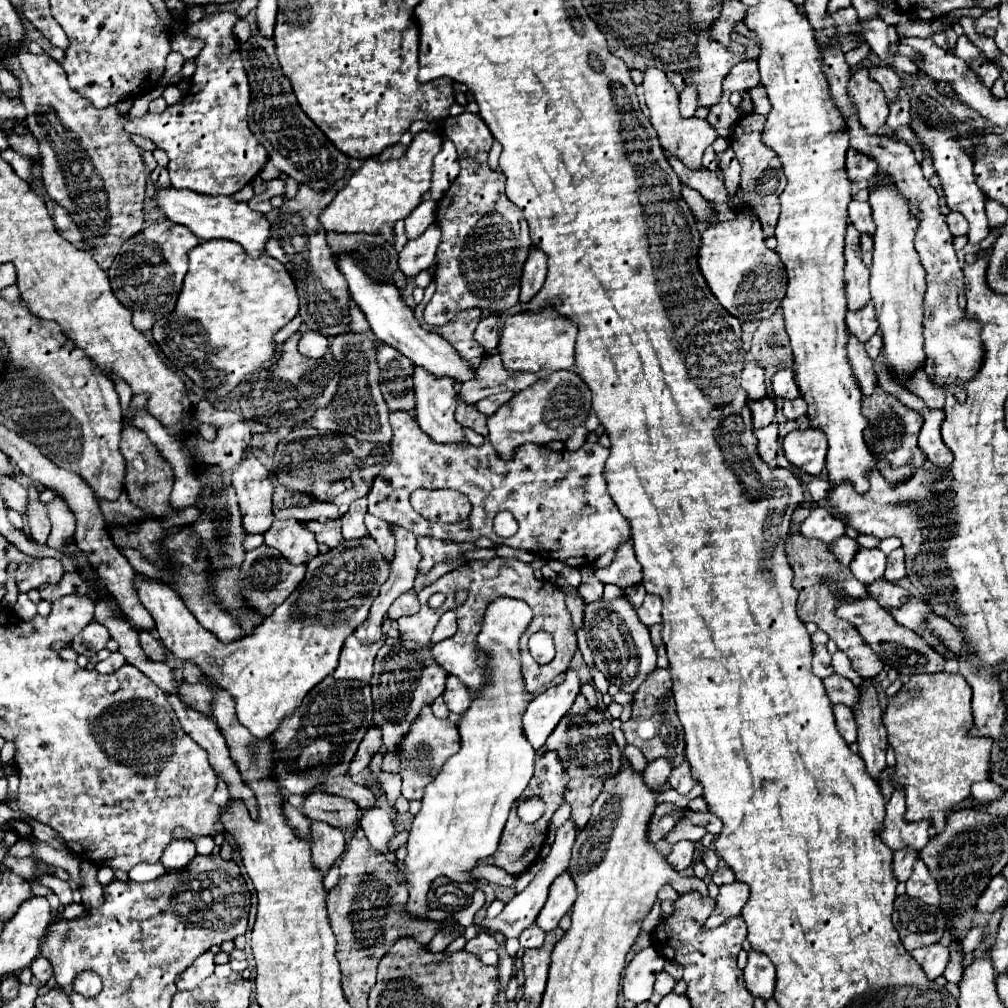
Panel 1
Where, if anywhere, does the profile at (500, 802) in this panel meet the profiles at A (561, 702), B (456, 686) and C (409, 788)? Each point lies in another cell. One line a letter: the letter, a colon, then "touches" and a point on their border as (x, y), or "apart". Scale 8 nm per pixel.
A: touches (523, 727)
B: touches (468, 704)
C: touches (445, 761)

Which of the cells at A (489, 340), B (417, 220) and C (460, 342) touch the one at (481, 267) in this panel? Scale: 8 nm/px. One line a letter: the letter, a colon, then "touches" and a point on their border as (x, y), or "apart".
A: touches (492, 311)
B: touches (435, 211)
C: touches (457, 313)

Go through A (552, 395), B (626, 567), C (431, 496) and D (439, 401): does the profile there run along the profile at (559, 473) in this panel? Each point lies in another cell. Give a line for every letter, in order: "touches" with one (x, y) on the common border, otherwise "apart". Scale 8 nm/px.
A: touches (515, 448)
B: touches (622, 542)
C: touches (439, 488)
D: touches (432, 437)

